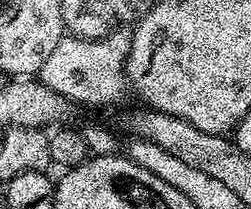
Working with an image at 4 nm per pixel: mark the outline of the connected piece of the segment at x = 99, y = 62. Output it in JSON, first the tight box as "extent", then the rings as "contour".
{"extent":[38,27,132,106],"contour":[[[128,27],[115,29],[93,41],[65,35],[58,47],[54,47],[53,53],[46,58],[46,63],[42,63],[38,80],[77,106],[112,105],[123,95],[124,89],[126,93],[124,60],[128,57],[131,42],[132,29]]]}

